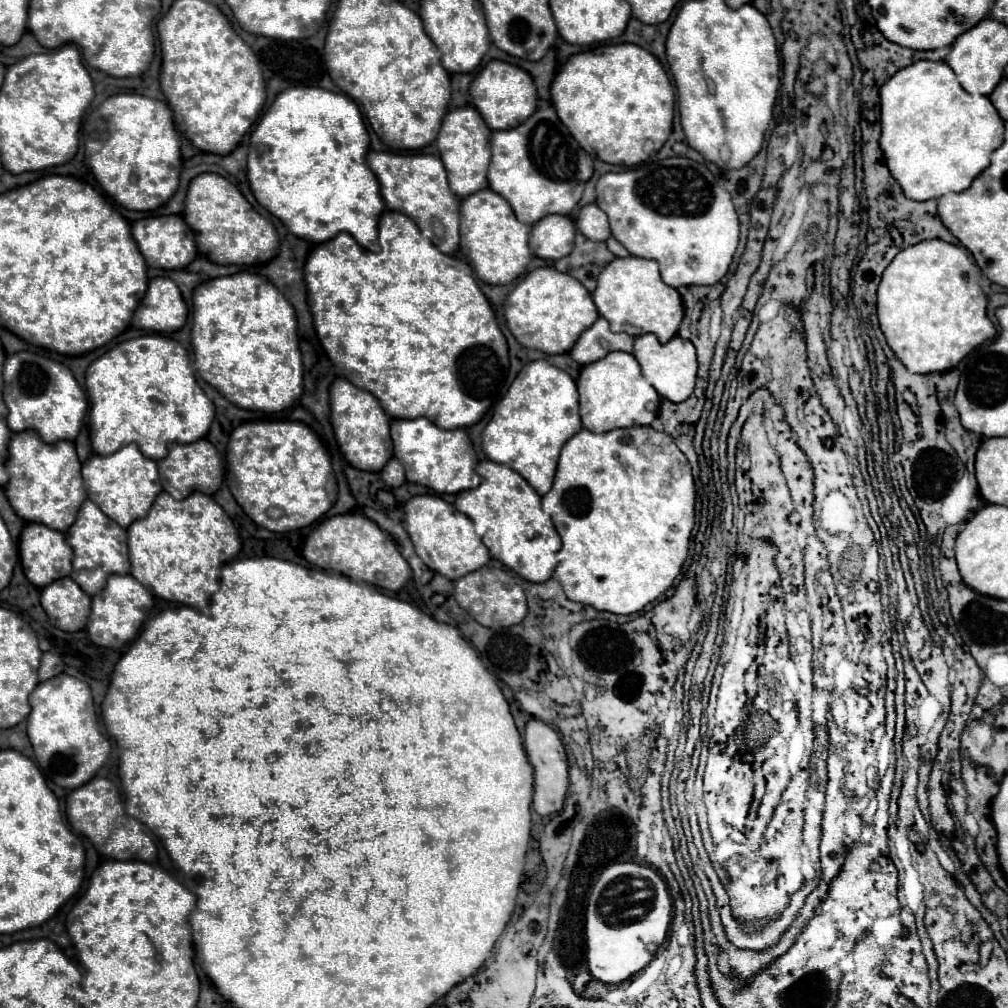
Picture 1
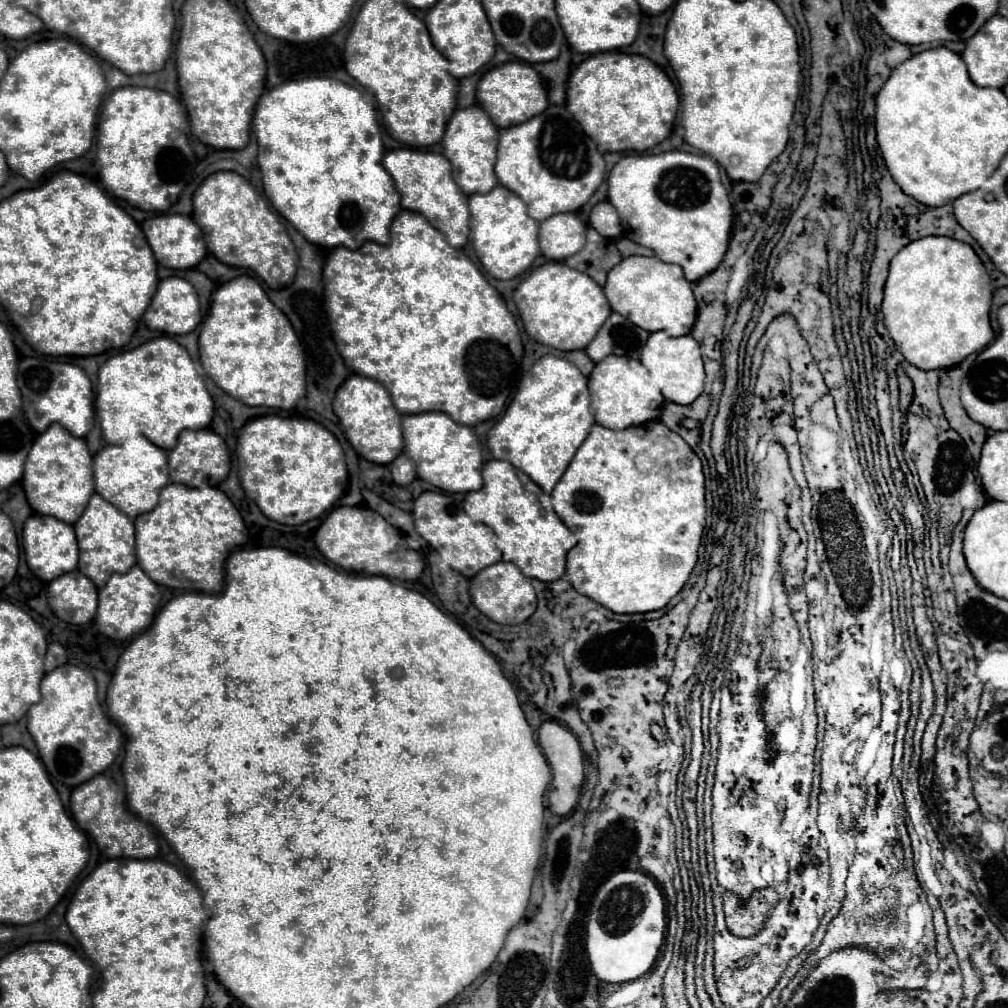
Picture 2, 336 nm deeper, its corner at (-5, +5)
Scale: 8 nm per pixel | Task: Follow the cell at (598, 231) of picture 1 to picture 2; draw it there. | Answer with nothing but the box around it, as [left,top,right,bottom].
[590,201,622,239]

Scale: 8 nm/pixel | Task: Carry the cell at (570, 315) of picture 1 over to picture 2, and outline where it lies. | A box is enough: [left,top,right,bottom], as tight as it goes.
[514,261,612,351]

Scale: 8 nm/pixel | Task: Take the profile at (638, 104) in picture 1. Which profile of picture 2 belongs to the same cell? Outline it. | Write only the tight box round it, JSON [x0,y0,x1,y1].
[566,53,678,153]

